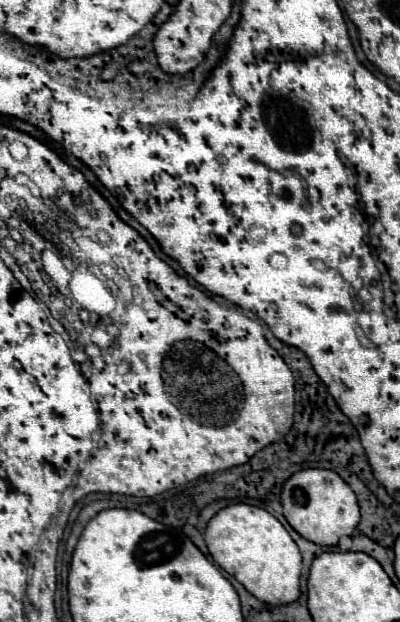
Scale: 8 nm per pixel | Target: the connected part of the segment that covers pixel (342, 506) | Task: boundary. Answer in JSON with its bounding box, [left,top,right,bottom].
[283,469,360,545]

